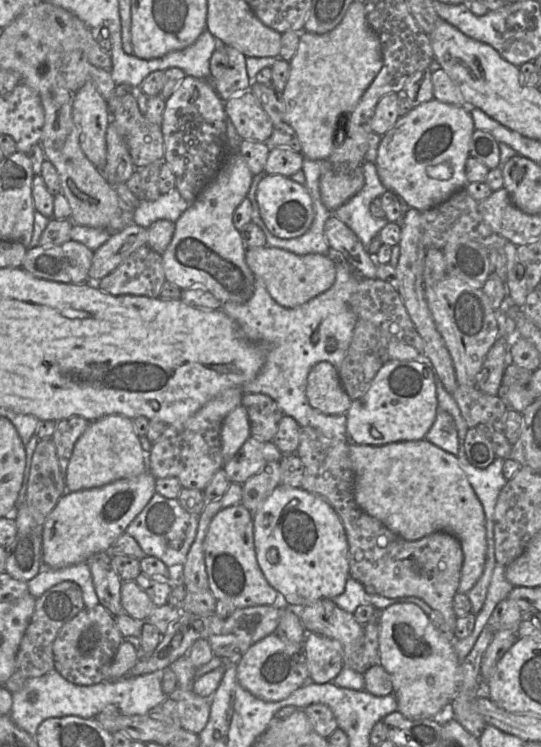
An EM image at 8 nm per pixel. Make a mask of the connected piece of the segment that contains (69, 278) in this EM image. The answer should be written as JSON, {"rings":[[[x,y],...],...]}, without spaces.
{"rings":[[[74,240],[56,246],[28,247],[22,268],[33,276],[61,283],[89,282],[93,251]]]}

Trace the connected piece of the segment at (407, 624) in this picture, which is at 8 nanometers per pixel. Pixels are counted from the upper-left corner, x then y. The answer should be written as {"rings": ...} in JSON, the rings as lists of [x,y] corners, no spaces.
{"rings":[[[397,603],[379,612],[380,664],[389,674],[397,710],[411,720],[432,719],[458,692],[460,662],[453,641],[442,636],[416,604]]]}

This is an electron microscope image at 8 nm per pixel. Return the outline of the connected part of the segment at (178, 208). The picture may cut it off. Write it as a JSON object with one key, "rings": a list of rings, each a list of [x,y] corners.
{"rings":[[[173,188],[166,194],[161,194],[156,200],[140,201],[133,213],[129,213],[130,223],[146,229],[160,219],[176,223],[190,204],[177,188]]]}

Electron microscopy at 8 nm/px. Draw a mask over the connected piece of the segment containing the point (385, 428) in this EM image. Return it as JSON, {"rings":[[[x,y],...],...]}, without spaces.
{"rings":[[[389,360],[379,369],[366,393],[351,402],[346,415],[348,440],[383,446],[425,438],[438,411],[436,374],[426,361]]]}

